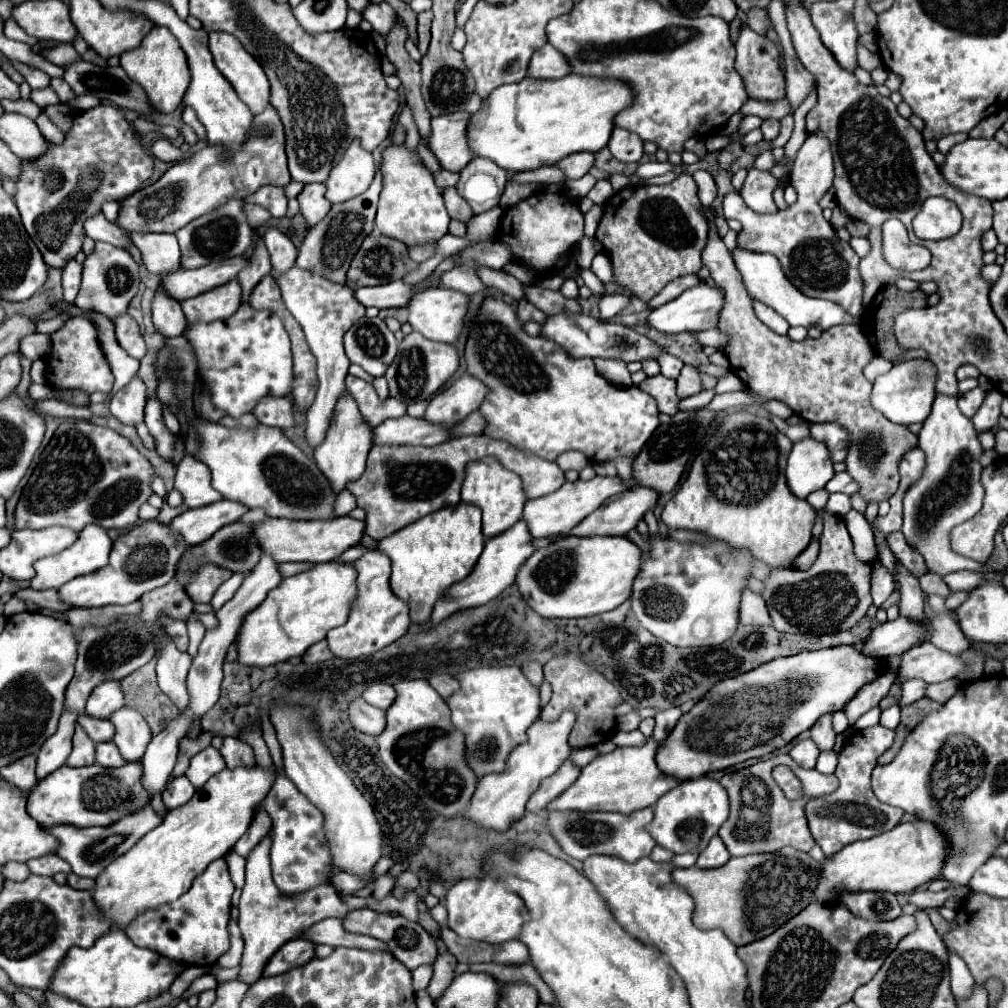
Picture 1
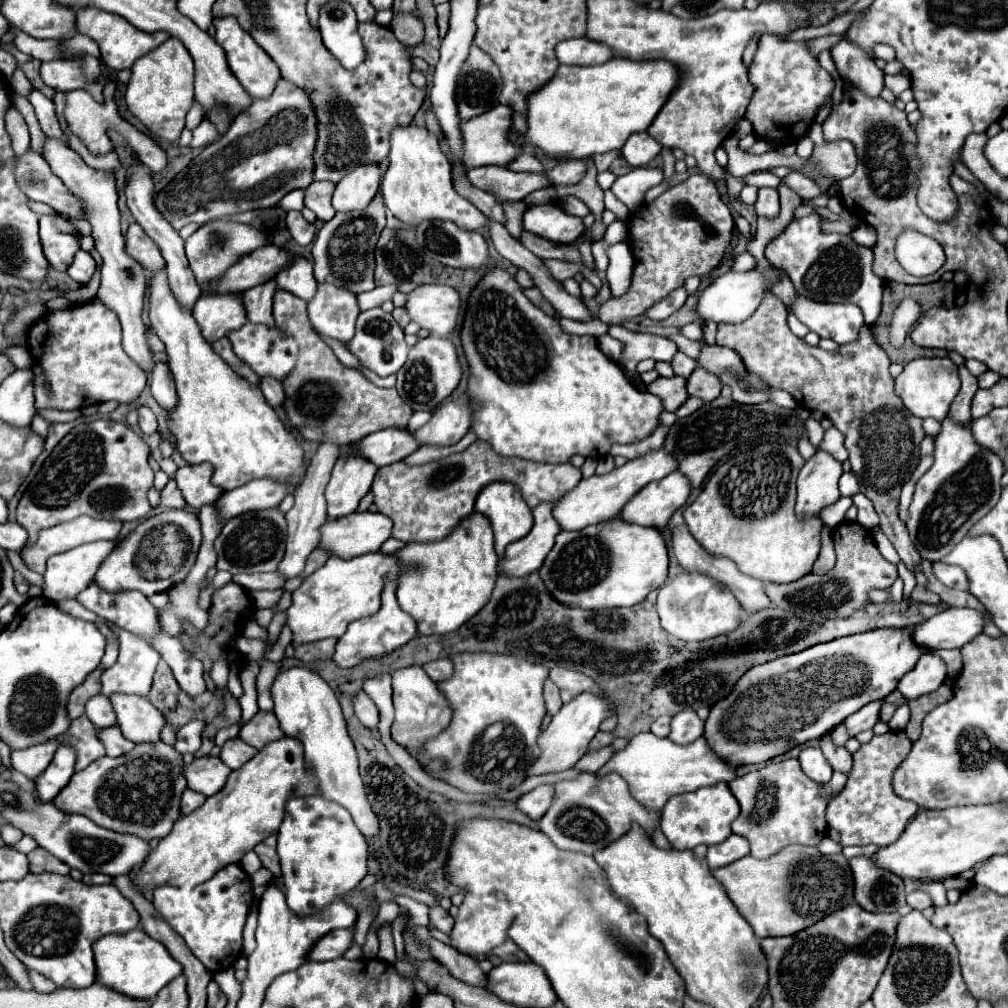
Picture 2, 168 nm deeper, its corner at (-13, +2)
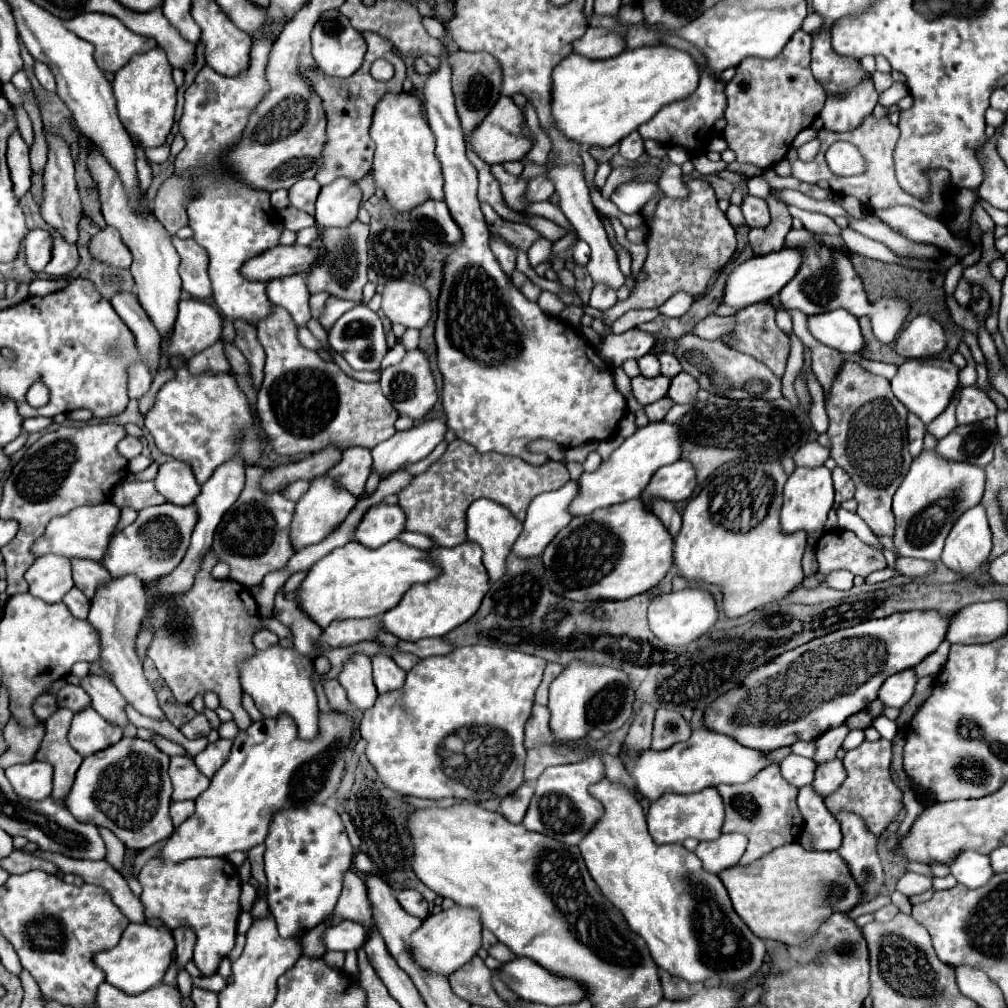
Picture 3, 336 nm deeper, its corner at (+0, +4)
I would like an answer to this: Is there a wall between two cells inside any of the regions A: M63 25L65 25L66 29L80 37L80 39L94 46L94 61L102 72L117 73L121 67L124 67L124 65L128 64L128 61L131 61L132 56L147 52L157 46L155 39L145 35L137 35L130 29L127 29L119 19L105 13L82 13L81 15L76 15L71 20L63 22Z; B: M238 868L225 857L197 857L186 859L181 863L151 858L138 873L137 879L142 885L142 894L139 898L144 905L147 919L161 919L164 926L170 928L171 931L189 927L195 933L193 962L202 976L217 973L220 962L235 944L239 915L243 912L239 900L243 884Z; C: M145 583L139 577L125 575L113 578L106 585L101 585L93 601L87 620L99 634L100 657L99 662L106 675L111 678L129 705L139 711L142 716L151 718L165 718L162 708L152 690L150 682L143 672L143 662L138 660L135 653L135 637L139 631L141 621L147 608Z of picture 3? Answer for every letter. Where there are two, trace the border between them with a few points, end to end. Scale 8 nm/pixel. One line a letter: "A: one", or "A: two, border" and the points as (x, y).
A: one
B: one
C: one

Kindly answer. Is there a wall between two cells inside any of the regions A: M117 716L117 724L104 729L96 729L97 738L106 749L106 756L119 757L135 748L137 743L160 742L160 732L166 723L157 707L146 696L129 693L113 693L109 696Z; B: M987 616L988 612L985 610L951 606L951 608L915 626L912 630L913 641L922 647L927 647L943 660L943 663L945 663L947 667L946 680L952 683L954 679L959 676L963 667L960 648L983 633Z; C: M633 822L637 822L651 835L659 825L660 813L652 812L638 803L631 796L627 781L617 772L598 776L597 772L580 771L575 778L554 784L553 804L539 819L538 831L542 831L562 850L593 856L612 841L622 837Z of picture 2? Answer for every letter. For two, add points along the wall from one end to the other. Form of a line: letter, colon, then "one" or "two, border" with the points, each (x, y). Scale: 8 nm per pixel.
A: two, border (117, 723), (118, 729), (127, 738), (136, 743)
B: two, border (959, 649), (936, 648), (931, 650)
C: one

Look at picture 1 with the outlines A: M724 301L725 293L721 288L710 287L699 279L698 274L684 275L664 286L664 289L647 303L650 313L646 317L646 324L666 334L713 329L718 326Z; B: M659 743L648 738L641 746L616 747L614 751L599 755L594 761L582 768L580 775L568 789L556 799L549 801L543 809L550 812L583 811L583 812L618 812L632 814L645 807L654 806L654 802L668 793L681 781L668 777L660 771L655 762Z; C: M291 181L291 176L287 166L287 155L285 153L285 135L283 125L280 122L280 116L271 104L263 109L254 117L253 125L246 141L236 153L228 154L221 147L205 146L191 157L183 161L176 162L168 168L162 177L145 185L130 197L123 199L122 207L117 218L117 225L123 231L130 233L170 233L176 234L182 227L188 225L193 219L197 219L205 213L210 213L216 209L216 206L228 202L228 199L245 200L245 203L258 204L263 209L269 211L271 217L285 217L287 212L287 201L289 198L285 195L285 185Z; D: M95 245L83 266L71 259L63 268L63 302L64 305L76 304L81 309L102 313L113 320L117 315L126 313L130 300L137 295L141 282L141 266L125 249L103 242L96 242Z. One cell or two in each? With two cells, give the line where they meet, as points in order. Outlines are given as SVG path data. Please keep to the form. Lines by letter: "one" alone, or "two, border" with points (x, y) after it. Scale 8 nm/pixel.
A: two, border (701, 282), (686, 288), (676, 298), (650, 310)
B: one
C: two, border (284, 186), (261, 184), (245, 199)
D: two, border (83, 266), (80, 286), (73, 300), (74, 304)

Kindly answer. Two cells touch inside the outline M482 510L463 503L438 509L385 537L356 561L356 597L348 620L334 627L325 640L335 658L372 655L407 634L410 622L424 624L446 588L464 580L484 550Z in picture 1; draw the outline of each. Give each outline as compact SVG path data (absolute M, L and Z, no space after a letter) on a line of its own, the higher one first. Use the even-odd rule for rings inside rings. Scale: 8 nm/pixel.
M460 502L414 521L377 542L375 547L390 559L390 587L395 595L408 603L411 622L424 624L446 588L472 572L484 544L482 510L476 505Z
M370 546L352 565L357 574L357 593L351 603L348 620L344 625L328 631L325 637L335 658L355 658L377 653L377 650L407 634L411 622L408 603L395 595L390 587L390 559L384 552Z

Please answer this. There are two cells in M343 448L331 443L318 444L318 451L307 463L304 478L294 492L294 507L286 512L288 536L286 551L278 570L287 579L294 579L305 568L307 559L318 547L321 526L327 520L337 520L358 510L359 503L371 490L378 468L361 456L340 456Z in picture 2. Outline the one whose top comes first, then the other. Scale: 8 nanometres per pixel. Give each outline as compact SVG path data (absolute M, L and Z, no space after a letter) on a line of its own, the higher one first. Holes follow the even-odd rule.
M331 443L318 444L318 451L307 463L304 478L294 492L294 507L286 512L285 518L288 524L288 536L286 540L286 551L278 570L287 579L294 579L301 574L305 568L307 559L312 551L318 547L321 537L321 526L327 522L327 502L325 491L330 479L331 471L335 466L340 452L343 448Z
M350 454L351 457L348 455L338 456L326 486L325 498L328 520L337 520L358 510L361 499L370 492L371 484L373 484L373 479L377 474L378 468L367 459L353 454Z

